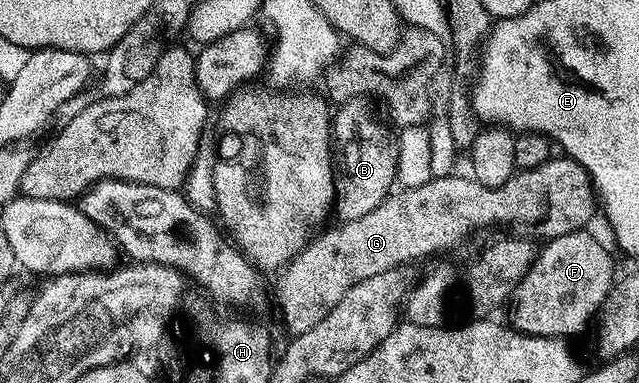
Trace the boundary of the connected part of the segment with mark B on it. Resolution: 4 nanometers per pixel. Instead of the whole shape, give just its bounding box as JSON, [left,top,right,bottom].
[331,97,398,222]

